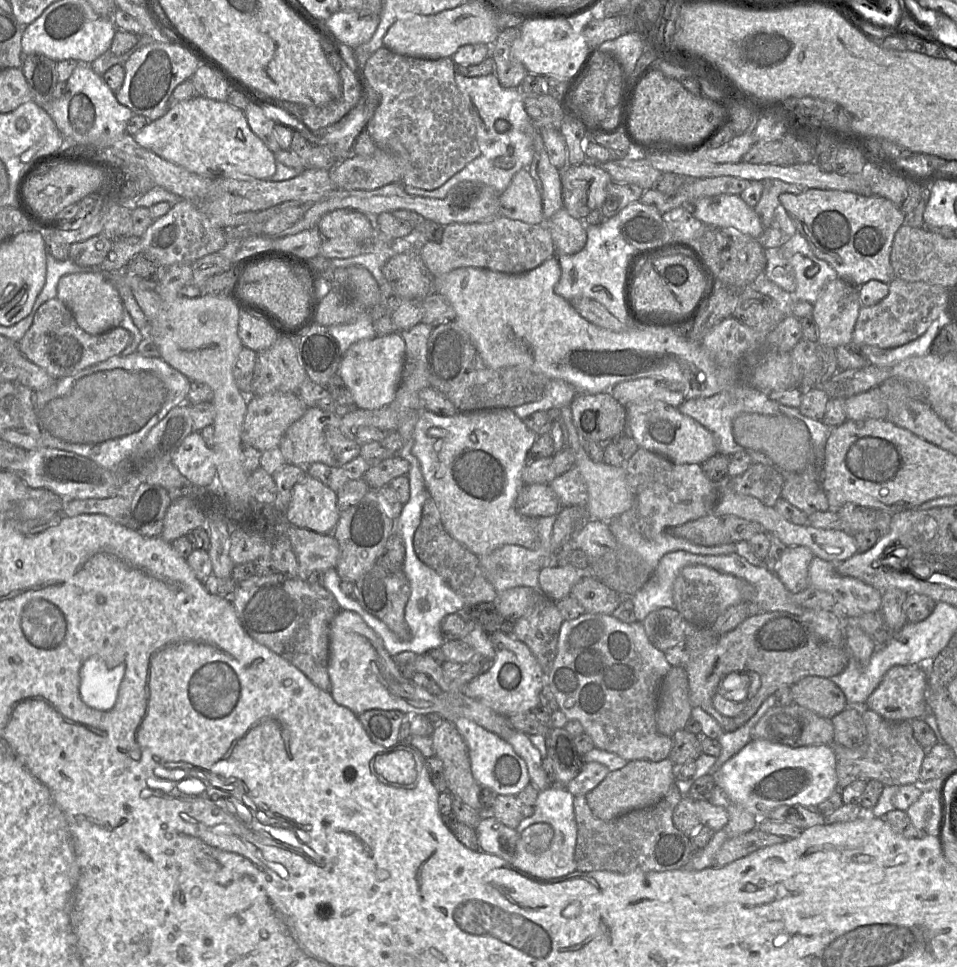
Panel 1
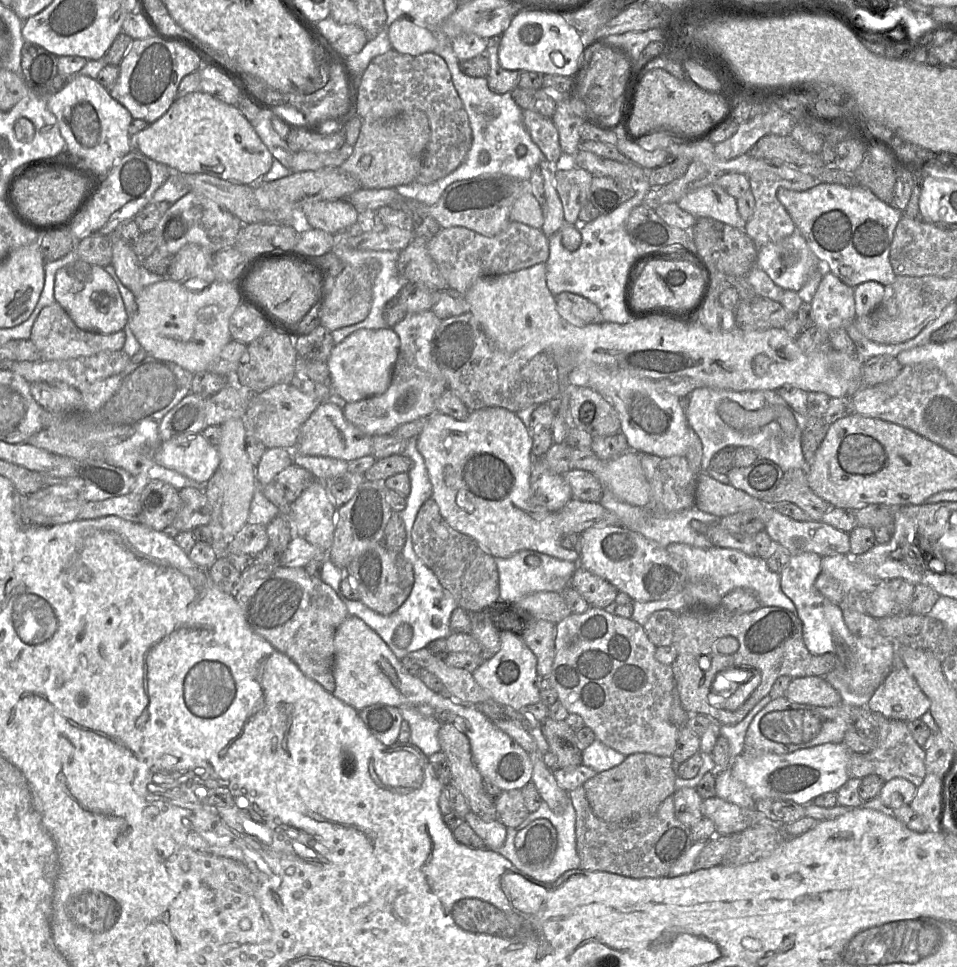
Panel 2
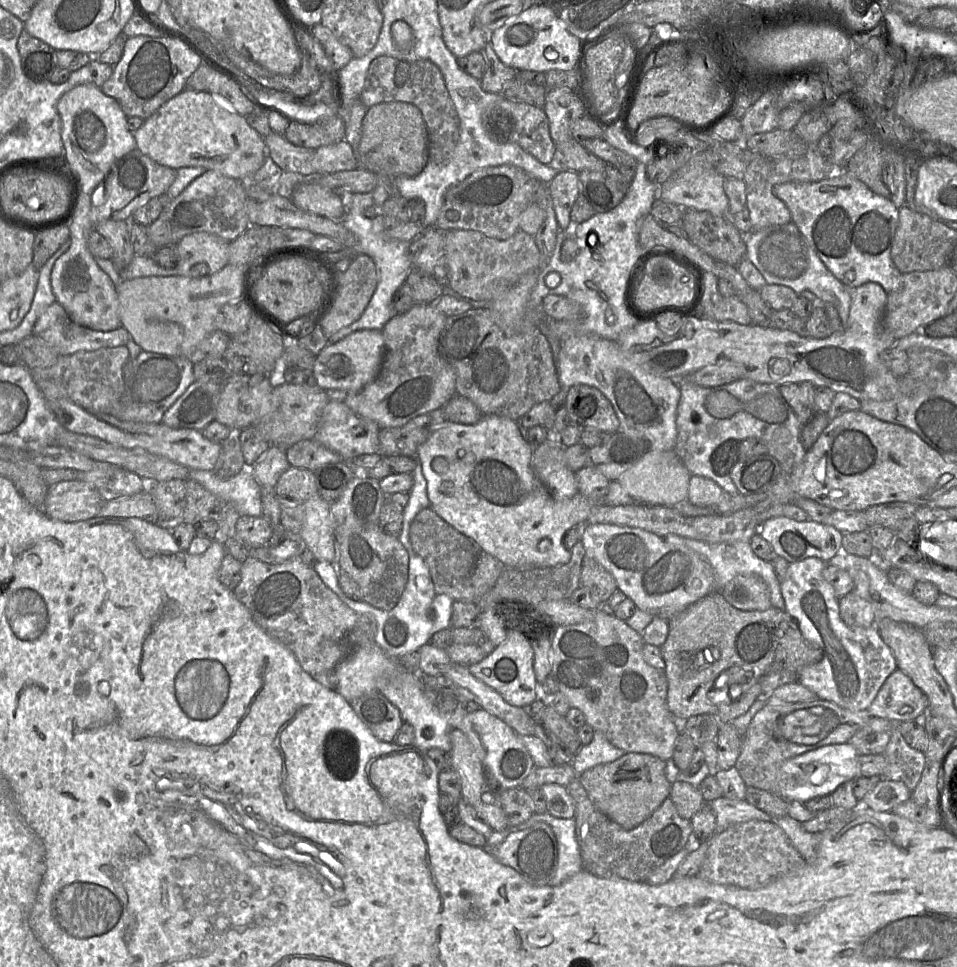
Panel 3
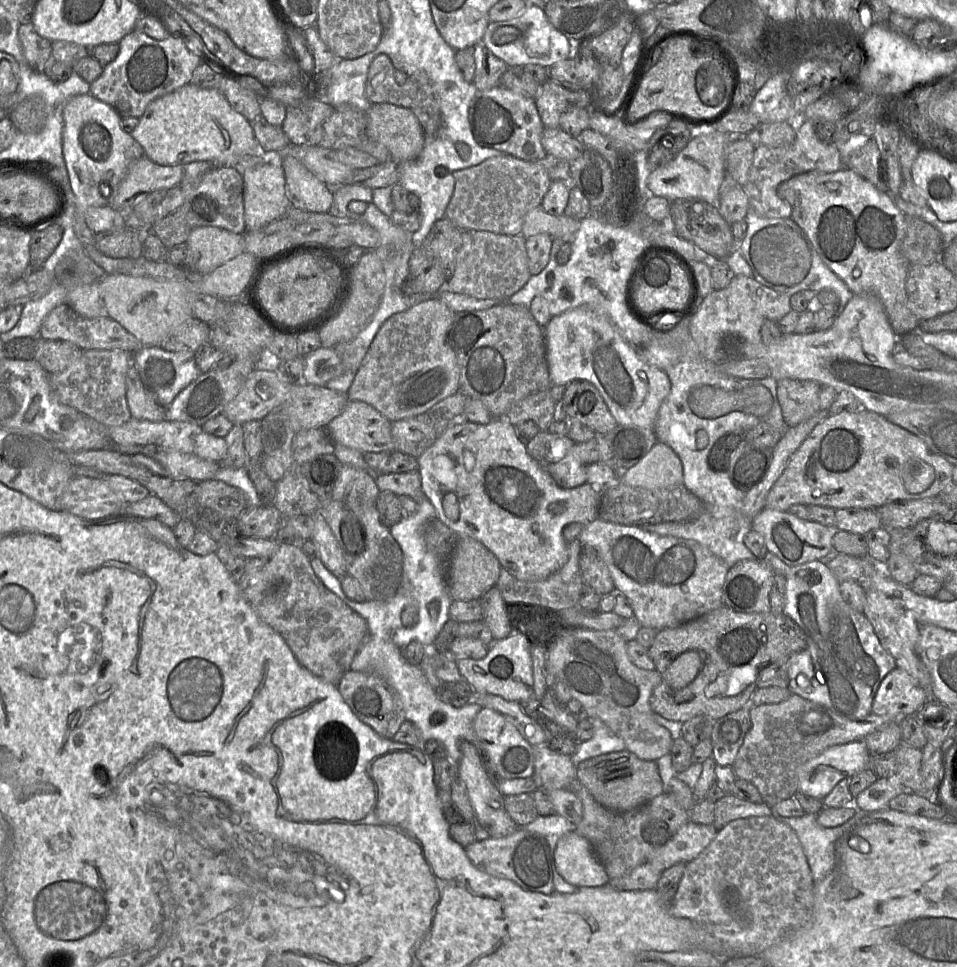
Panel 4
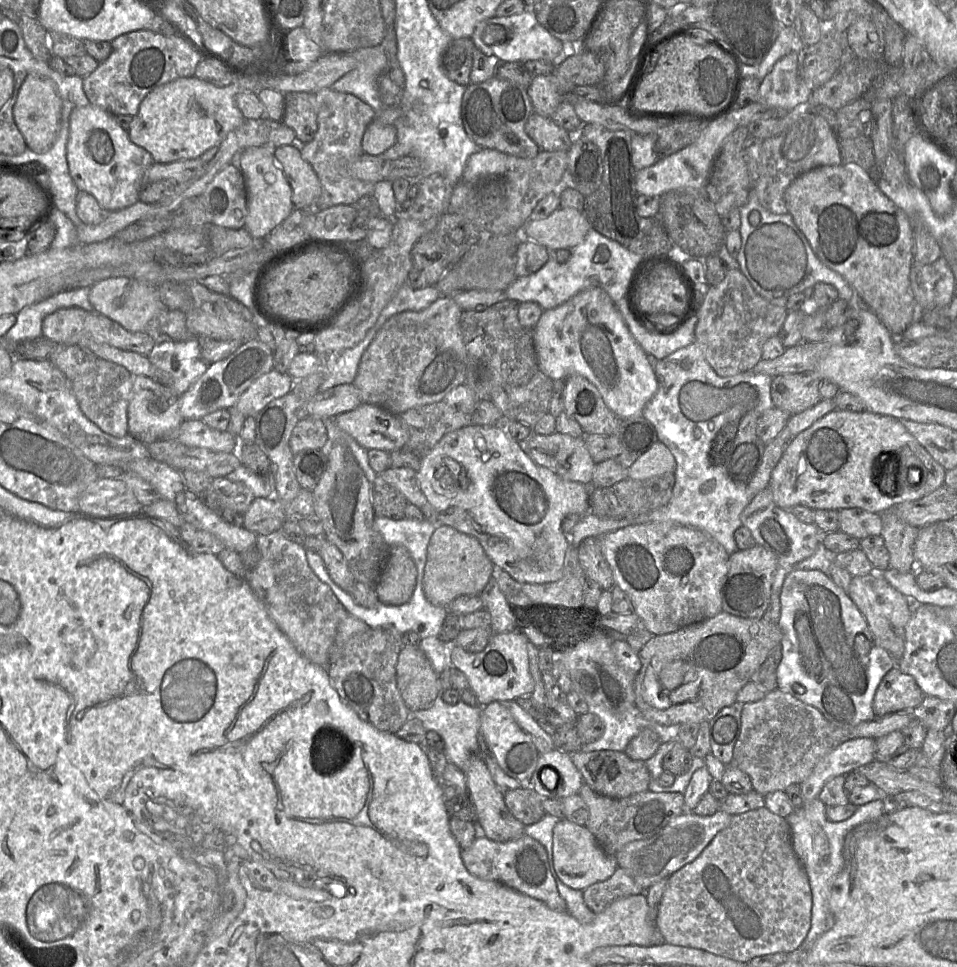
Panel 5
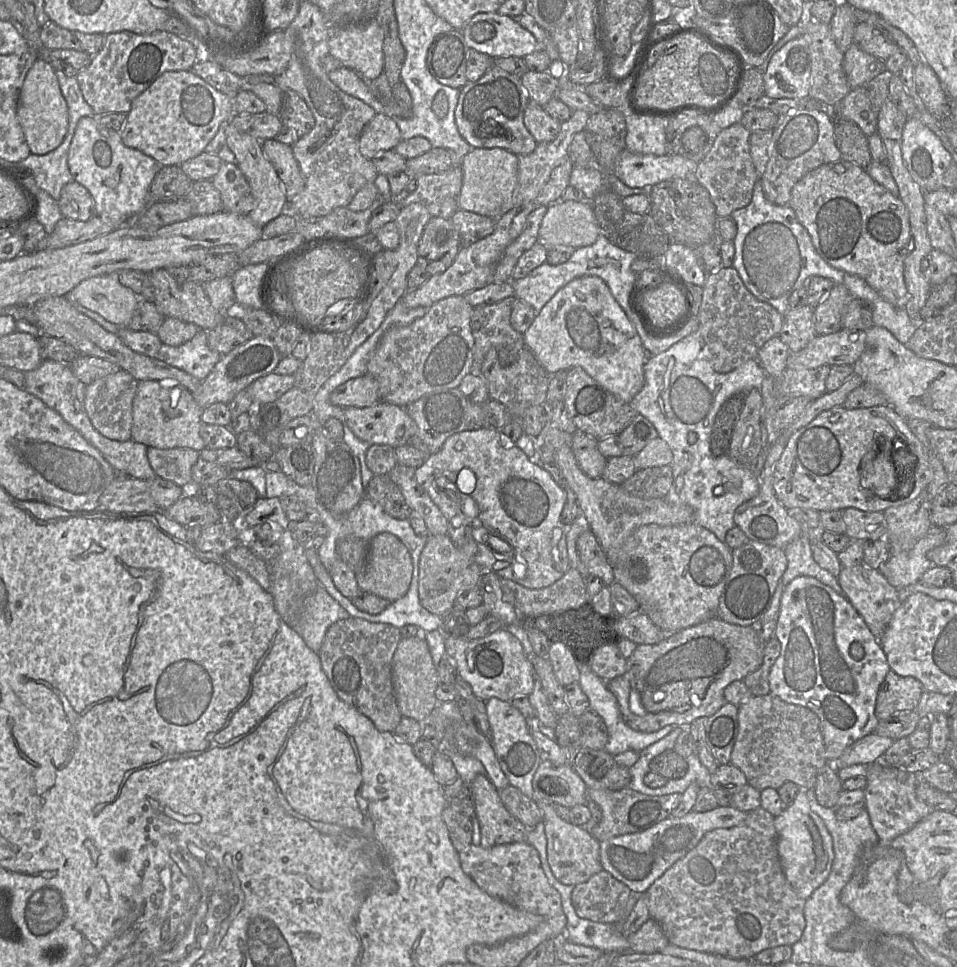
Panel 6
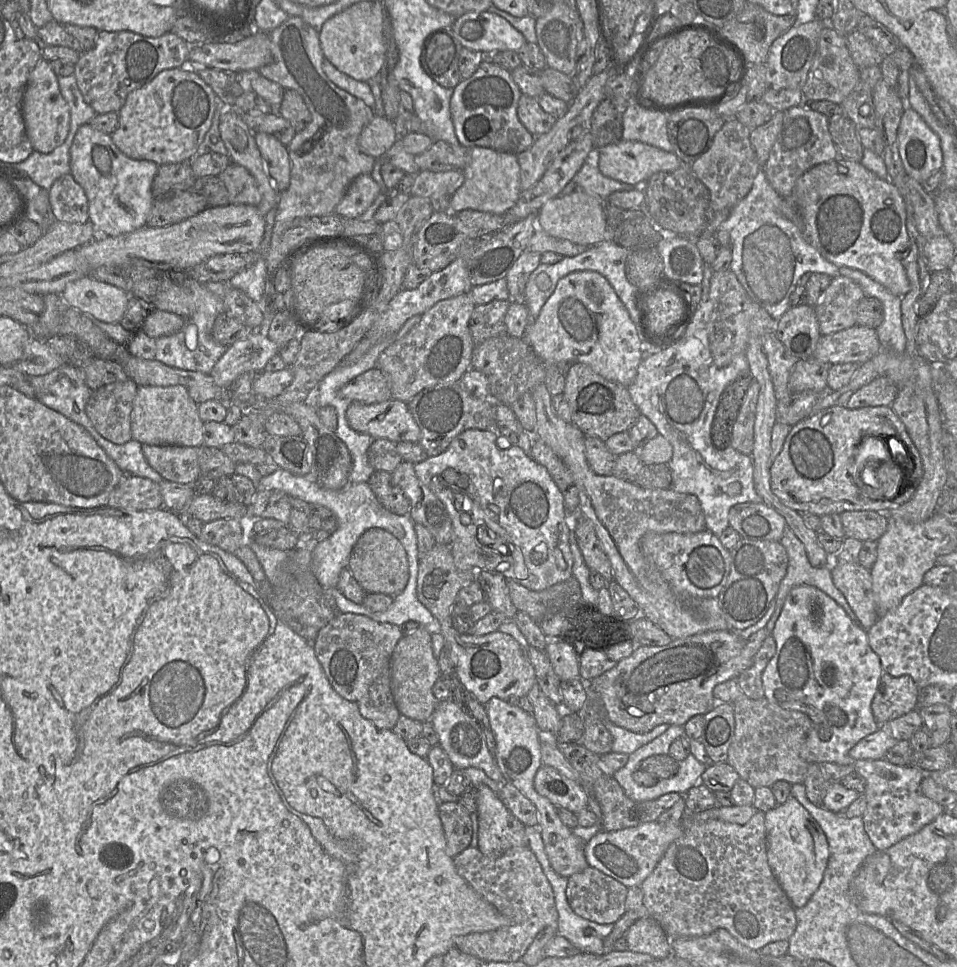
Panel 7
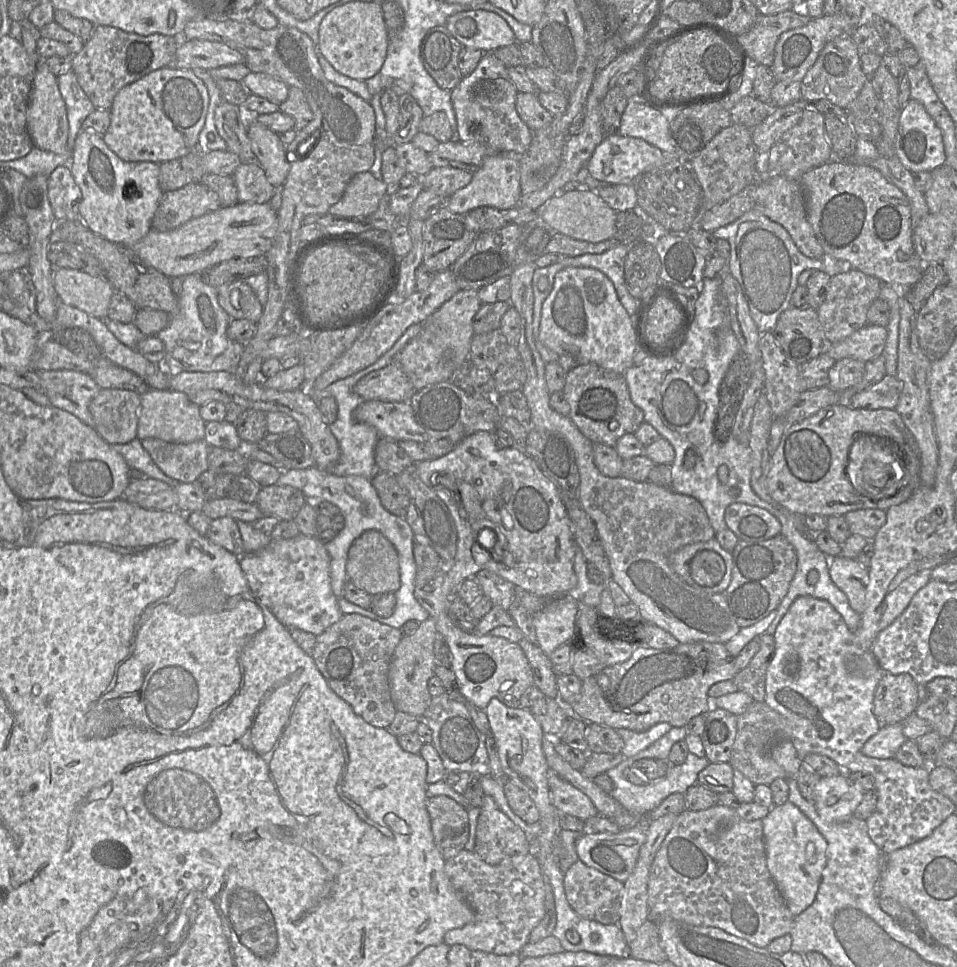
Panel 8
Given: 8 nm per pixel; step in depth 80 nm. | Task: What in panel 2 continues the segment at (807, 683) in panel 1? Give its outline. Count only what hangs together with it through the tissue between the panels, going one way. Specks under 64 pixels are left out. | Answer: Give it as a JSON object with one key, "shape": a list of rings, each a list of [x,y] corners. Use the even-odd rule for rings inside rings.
{"shape":[[[819,676],[793,678],[785,698],[794,703],[819,707],[833,707],[842,703],[840,693]]]}

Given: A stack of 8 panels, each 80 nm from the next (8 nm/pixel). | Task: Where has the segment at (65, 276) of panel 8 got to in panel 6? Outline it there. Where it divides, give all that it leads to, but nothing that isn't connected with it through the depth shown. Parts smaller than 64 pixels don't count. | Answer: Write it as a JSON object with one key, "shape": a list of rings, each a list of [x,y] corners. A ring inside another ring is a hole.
{"shape":[[[115,275],[86,279],[67,297],[119,327],[128,325],[140,301],[140,297],[131,289],[122,286]]]}

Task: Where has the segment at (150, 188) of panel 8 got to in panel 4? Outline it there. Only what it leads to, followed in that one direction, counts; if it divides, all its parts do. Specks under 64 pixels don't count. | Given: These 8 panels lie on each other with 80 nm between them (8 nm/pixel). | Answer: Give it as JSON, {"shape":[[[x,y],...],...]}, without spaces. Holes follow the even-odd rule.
{"shape":[[[90,93],[74,96],[64,106],[63,156],[79,217],[84,218],[89,207],[107,207],[104,187],[110,184],[115,196],[128,166],[145,156],[141,145],[122,129],[121,118],[113,107]]]}

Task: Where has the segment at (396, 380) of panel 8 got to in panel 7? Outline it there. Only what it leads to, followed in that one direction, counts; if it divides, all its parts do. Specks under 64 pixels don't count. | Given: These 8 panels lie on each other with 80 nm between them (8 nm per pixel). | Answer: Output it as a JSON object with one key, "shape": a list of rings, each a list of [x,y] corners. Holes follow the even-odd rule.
{"shape":[[[371,369],[345,384],[340,390],[342,398],[353,403],[375,404],[392,399],[390,382],[379,369]]]}

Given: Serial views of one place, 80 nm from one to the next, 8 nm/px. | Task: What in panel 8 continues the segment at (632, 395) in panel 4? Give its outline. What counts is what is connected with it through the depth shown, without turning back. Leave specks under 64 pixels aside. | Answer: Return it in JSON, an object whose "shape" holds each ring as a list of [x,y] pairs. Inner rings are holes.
{"shape":[[[567,267],[555,275],[552,290],[544,300],[538,339],[559,356],[571,355],[579,364],[595,363],[602,368],[624,374],[634,366],[633,357],[639,347],[631,317],[621,304],[611,280],[595,268]]]}

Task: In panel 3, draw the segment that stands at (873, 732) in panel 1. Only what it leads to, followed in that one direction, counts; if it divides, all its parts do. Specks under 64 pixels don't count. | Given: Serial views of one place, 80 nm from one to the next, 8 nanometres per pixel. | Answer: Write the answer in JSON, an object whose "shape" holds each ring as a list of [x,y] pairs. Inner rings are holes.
{"shape":[[[898,724],[883,754],[887,760],[887,766],[882,778],[903,782],[913,791],[921,779],[926,757],[924,752],[912,748],[905,741]]]}

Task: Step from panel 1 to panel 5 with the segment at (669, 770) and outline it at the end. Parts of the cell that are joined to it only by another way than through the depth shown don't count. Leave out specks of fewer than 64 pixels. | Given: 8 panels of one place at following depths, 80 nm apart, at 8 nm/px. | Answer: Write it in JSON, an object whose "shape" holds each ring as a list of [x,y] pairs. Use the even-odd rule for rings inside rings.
{"shape":[[[602,750],[571,754],[571,759],[582,775],[584,784],[593,791],[610,798],[625,798],[639,792],[648,791],[651,776],[645,761],[630,759],[625,752]]]}

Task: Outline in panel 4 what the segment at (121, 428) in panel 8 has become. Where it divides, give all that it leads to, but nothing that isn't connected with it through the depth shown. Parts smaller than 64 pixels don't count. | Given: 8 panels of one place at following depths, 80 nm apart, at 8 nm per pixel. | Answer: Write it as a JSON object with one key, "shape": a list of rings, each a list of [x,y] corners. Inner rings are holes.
{"shape":[[[83,350],[65,370],[51,373],[50,384],[60,403],[70,406],[105,427],[121,425],[131,418],[126,398],[126,373],[132,354],[124,350]]]}

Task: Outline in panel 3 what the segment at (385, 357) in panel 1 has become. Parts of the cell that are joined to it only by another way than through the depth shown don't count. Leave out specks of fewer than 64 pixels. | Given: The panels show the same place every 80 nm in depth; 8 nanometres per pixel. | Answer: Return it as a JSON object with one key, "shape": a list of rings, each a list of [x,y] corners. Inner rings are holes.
{"shape":[[[359,330],[339,342],[328,344],[315,356],[312,370],[317,386],[325,391],[337,389],[357,392],[378,375],[382,363],[384,338],[381,330]]]}

